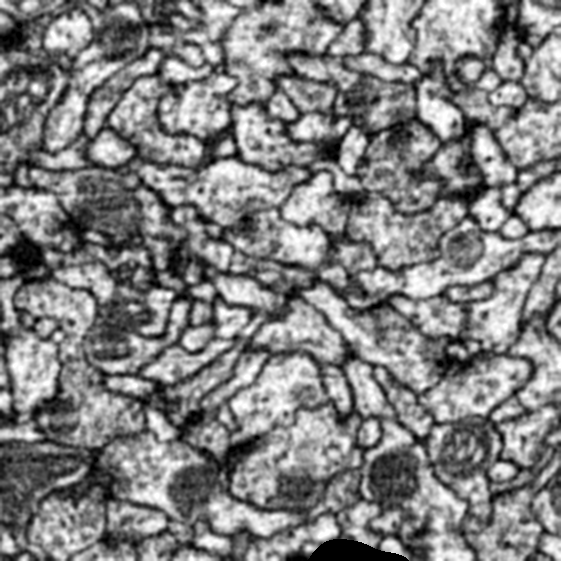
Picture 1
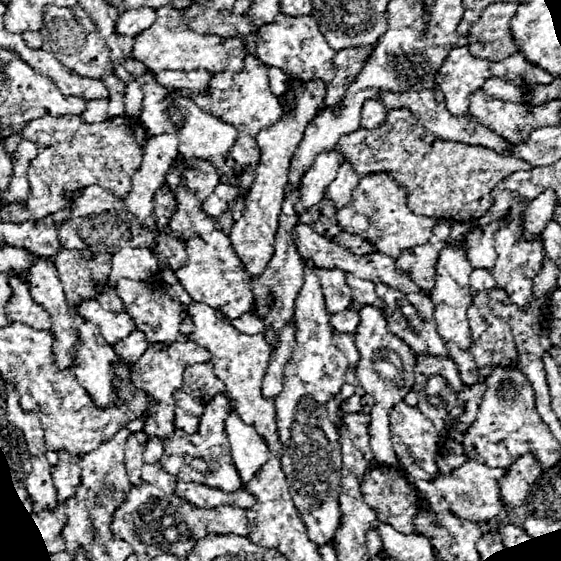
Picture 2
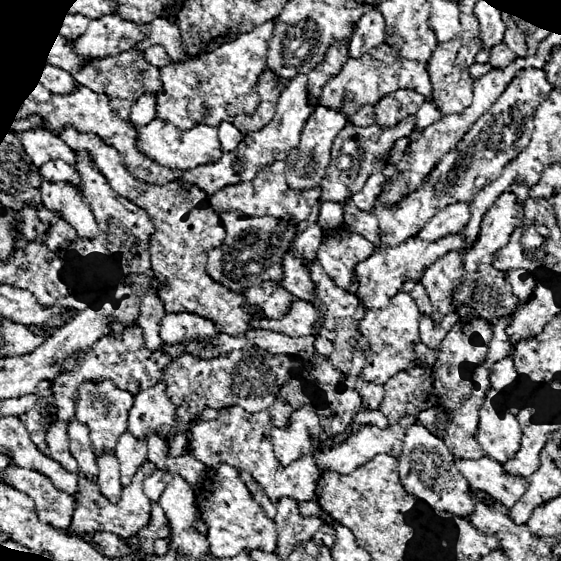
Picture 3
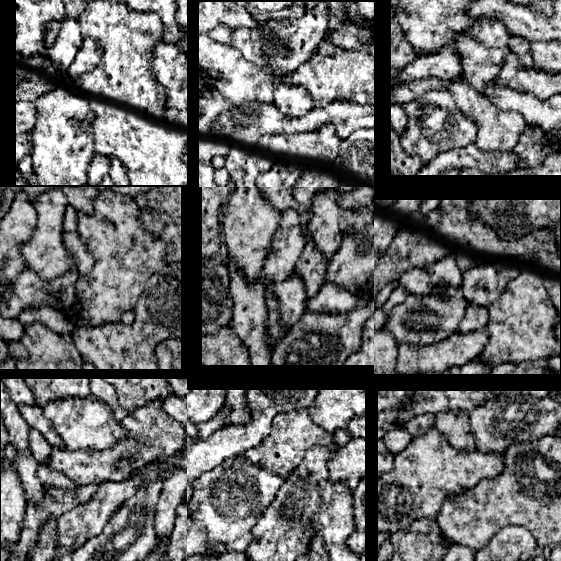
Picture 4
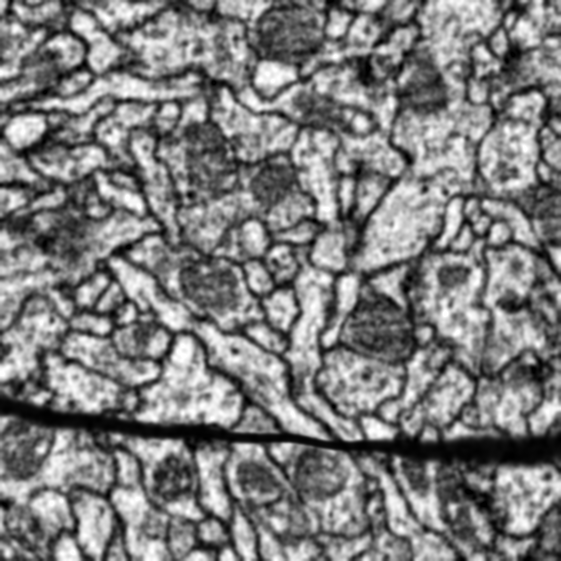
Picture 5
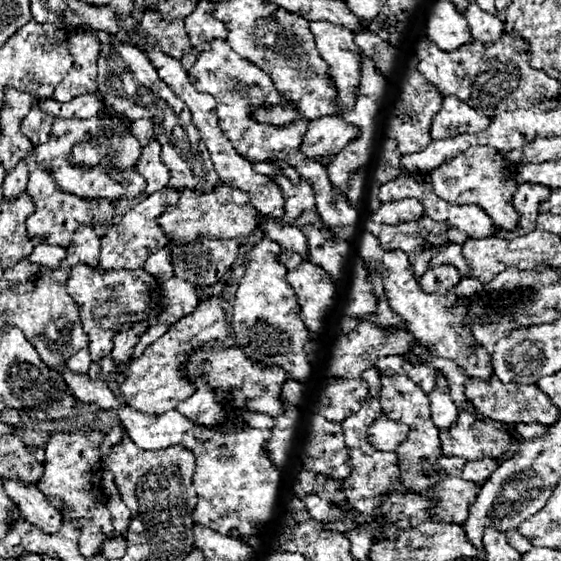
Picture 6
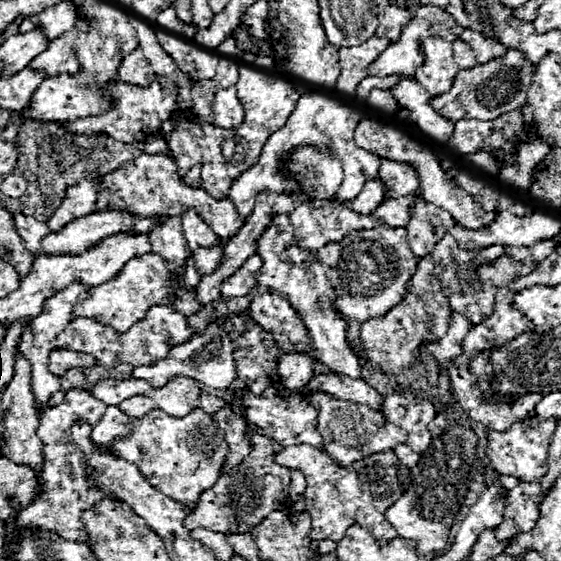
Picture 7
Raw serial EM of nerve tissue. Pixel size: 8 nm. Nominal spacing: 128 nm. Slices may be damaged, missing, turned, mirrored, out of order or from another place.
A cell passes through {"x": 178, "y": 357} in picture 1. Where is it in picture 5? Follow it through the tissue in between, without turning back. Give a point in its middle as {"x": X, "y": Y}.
{"x": 97, "y": 354}

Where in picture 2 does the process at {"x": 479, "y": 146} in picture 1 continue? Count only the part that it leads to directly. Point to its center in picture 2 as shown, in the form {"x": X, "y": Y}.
{"x": 97, "y": 110}

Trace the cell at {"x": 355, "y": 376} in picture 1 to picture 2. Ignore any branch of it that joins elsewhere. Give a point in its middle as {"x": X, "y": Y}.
{"x": 311, "y": 187}

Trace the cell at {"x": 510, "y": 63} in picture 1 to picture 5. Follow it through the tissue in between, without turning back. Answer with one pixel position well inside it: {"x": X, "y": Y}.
{"x": 438, "y": 128}

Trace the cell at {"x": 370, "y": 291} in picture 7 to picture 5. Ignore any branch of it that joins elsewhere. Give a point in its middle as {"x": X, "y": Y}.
{"x": 315, "y": 288}

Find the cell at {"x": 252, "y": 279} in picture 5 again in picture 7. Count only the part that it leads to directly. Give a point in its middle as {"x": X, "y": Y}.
{"x": 374, "y": 193}

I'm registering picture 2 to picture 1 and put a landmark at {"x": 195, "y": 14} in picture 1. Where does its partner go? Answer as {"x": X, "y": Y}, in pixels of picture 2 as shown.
{"x": 100, "y": 464}

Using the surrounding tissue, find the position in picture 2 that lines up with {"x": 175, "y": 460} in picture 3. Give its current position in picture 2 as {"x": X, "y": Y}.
{"x": 259, "y": 34}

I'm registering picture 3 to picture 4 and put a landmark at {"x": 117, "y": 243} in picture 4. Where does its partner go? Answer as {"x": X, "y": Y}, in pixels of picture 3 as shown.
{"x": 271, "y": 456}

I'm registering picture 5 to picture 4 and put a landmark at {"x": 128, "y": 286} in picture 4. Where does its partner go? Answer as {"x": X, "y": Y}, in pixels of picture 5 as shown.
{"x": 427, "y": 320}

